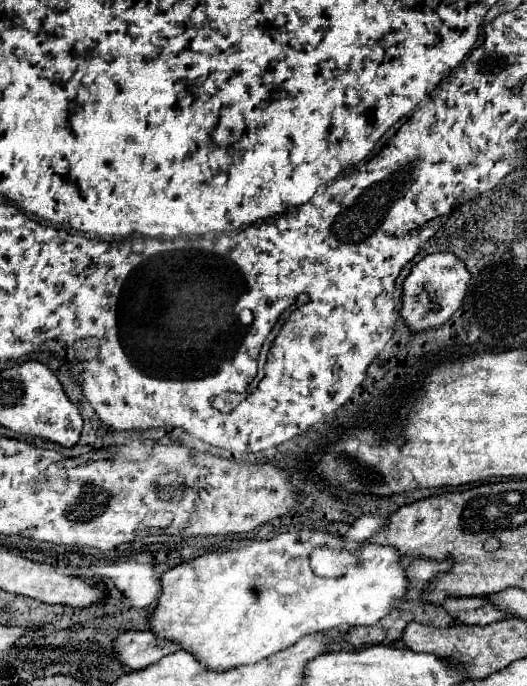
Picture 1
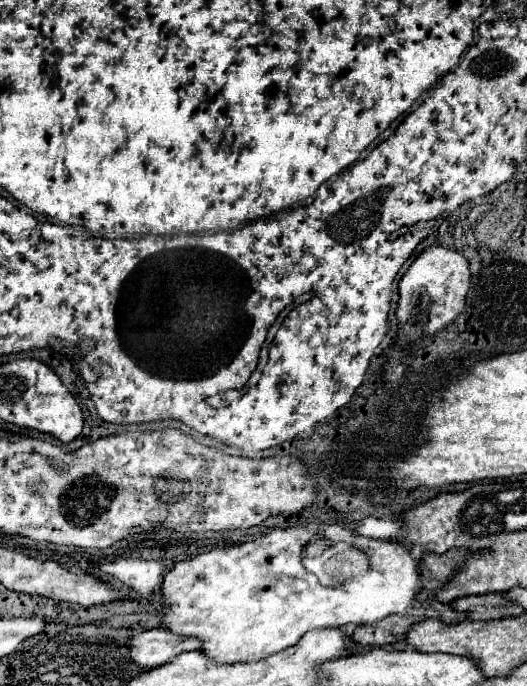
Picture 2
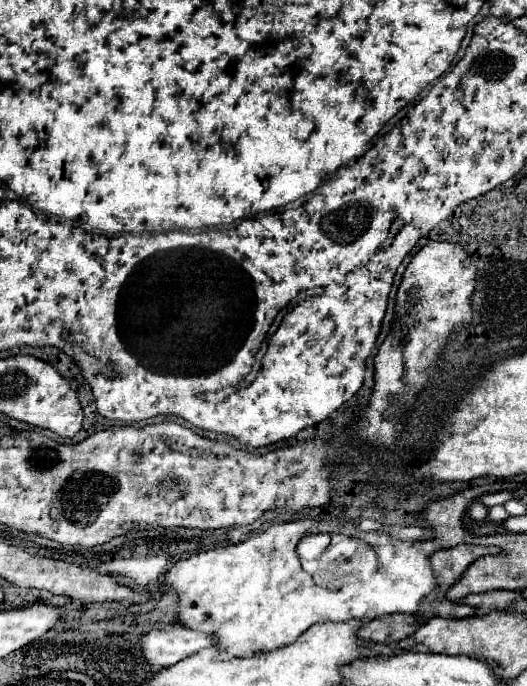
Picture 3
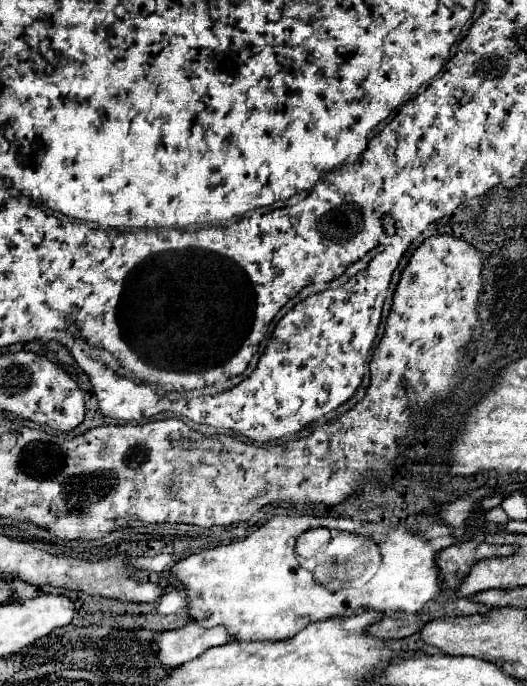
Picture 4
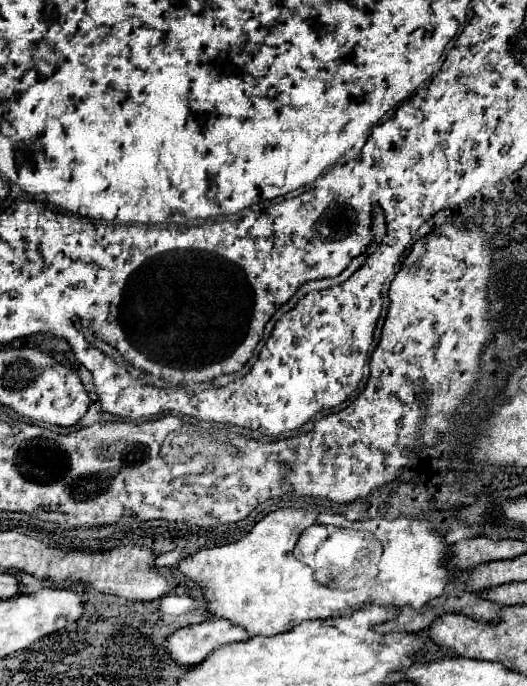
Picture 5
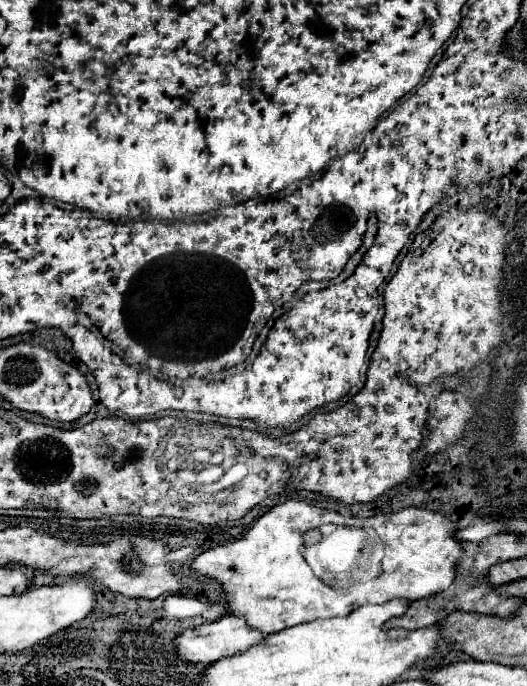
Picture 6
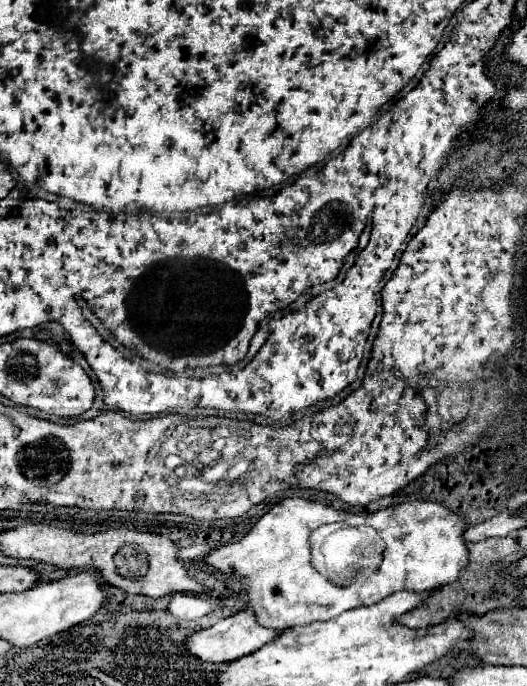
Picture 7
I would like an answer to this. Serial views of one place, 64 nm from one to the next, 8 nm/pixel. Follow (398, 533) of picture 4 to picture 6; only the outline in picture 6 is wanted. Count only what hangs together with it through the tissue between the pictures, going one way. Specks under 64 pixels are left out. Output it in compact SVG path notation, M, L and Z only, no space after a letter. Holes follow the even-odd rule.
M286 500L278 506L274 506L272 510L268 510L248 530L248 534L244 538L198 554L192 560L190 570L194 570L200 576L208 576L208 578L214 578L220 582L220 586L224 590L224 602L226 602L228 614L244 618L252 630L258 630L264 634L274 634L284 628L290 628L290 626L296 626L302 622L310 622L310 620L346 616L362 604L384 604L384 602L390 602L396 598L414 602L414 600L424 600L424 598L444 592L454 580L454 564L458 564L458 560L462 558L462 546L454 538L454 532L456 532L456 524L450 522L446 516L442 516L440 512L430 512L430 510L420 510L420 508L404 508L404 510L392 512L392 514L378 514L372 518L356 518L356 516L346 518L338 512L310 506L304 500ZM322 524L340 524L340 526L350 526L350 528L374 528L378 532L380 540L384 542L382 574L368 582L352 584L348 588L330 588L320 578L316 578L314 572L310 570L310 566L306 564L306 560L302 560L300 548L302 548L304 532L308 532L310 528L318 528Z

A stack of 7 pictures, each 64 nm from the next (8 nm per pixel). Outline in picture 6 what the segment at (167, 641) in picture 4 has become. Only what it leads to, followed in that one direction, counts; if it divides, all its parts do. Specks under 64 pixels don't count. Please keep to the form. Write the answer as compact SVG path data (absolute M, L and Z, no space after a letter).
M222 616L220 620L216 622L210 622L210 624L202 624L198 628L190 628L190 630L184 630L182 634L178 634L176 638L176 650L180 654L180 658L184 662L192 662L192 664L210 664L214 660L220 660L224 656L234 656L238 652L246 652L246 648L262 642L266 638L266 634L262 632L254 632L246 620L238 618L238 616Z

